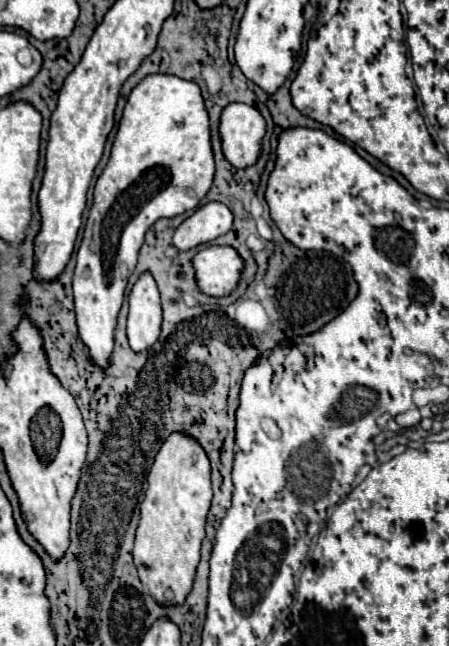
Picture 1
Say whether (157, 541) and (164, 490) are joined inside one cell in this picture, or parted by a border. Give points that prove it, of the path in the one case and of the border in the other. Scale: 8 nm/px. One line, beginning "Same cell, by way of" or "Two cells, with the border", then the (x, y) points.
Same cell, by way of (166, 516)

